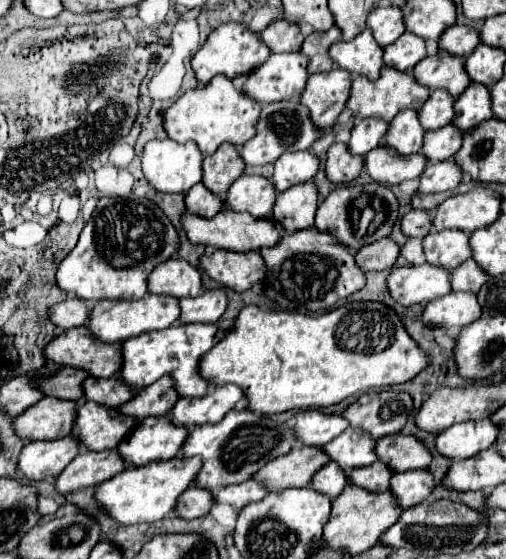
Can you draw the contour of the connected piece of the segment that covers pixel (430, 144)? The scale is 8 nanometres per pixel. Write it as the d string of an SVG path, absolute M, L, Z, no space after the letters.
M446 125L438 131L426 131L422 155L436 163L452 159L454 153L462 147L462 131L458 131L454 125Z

